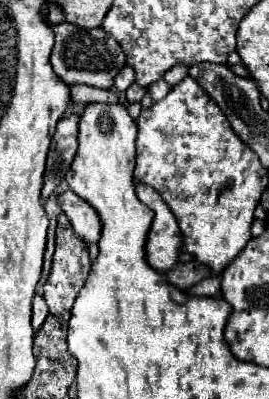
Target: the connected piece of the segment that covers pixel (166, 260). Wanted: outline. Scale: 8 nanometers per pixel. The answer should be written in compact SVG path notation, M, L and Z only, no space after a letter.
M139 182L137 196L143 204L153 208L153 212L155 212L151 232L147 236L147 260L155 270L167 272L179 262L181 244L183 244L179 224L177 224L173 212L163 202L163 198L155 192L155 188Z

